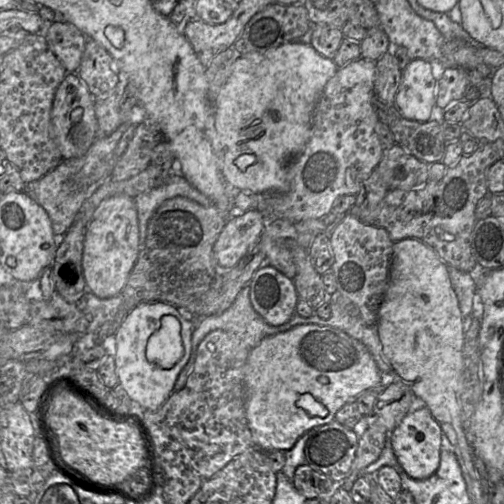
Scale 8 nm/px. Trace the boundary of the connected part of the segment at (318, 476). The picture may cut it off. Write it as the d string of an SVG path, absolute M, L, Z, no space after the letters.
M307 463L296 468L292 484L307 499L332 494L337 487L340 487L340 483L336 483L329 476L313 469Z

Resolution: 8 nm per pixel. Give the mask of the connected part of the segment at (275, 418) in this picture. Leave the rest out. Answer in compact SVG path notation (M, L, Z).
M317 324L297 325L283 332L267 336L250 349L244 366L245 416L253 444L263 451L287 451L294 446L298 438L304 433L314 427L332 422L337 411L346 403L356 401L356 398L368 389L383 388L385 384L385 376L365 345L337 328Z

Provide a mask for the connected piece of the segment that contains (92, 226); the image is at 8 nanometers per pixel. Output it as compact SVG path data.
M125 194L106 198L96 208L85 229L82 270L87 290L99 298L110 298L121 293L139 251L139 228L134 199Z

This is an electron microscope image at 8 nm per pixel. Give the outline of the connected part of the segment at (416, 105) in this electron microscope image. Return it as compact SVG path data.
M423 59L411 60L402 70L401 83L395 97L395 107L408 120L427 122L440 114L436 107L437 80L433 77L431 64Z

